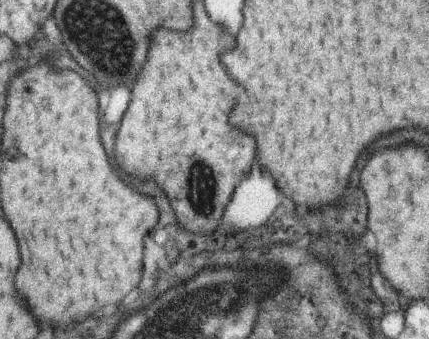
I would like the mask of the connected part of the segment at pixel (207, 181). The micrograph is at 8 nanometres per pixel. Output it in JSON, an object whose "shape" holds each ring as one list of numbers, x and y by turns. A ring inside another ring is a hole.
{"shape":[[197,16,197,24,193,26,193,32,169,32,169,30,161,30,159,34,157,34,157,46,155,46,155,50,153,50,153,56,149,56,149,64,145,64,145,100,141,100,141,80,137,80,137,84,135,84,135,88,133,88,133,94,131,94,131,104,129,104,129,110,125,112,125,116,123,116,123,122,121,122,121,128,119,128,119,132,117,132,117,140,115,140,115,162,117,162,117,166,121,168,121,170,125,170,129,176,133,176,133,178,143,178,143,180,153,180,153,182,157,182,159,184,159,188,161,190,165,190,165,194,167,194,167,198,169,198,169,202,171,202,171,208,173,208,173,212,177,214,177,220,179,220,179,224,185,228,185,230,189,230,189,232,199,232,199,234,211,234,217,226,219,226,219,220,221,220,221,216,223,216,223,212,225,212,225,208,227,208,227,204,229,204,229,200,231,200,231,194,233,194,233,190,239,186,239,182,243,180,243,176,247,175,249,170,251,170,251,166,253,166,253,160,255,160,255,140,251,138,251,136,247,136,247,134,243,134,241,130,237,130,237,128,231,128,229,126,229,122,227,122,227,118,229,118,229,114,227,112,231,112,233,110,233,102,237,100,237,90,233,90,235,88,235,82,229,78,229,74,227,74,227,70,225,70,225,66,219,62,219,56,221,54,225,54,227,50,233,50,235,46,233,46,233,42,231,40,227,40,227,34,219,28,219,26,215,26,215,24,211,24,211,22,201,22,199,20,199,16],[213,96,217,96,217,98,231,98,233,102,231,104,209,104,209,100,213,98]]}

